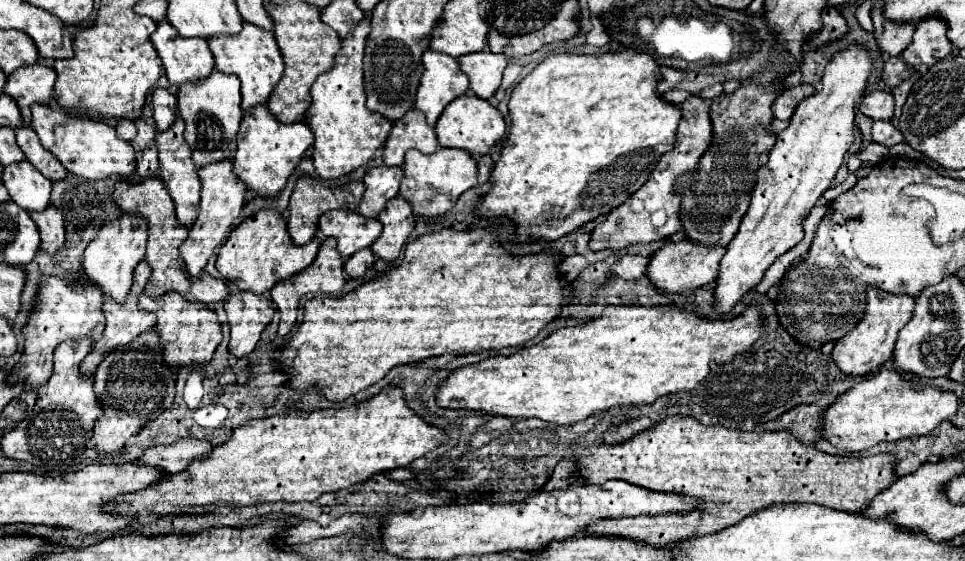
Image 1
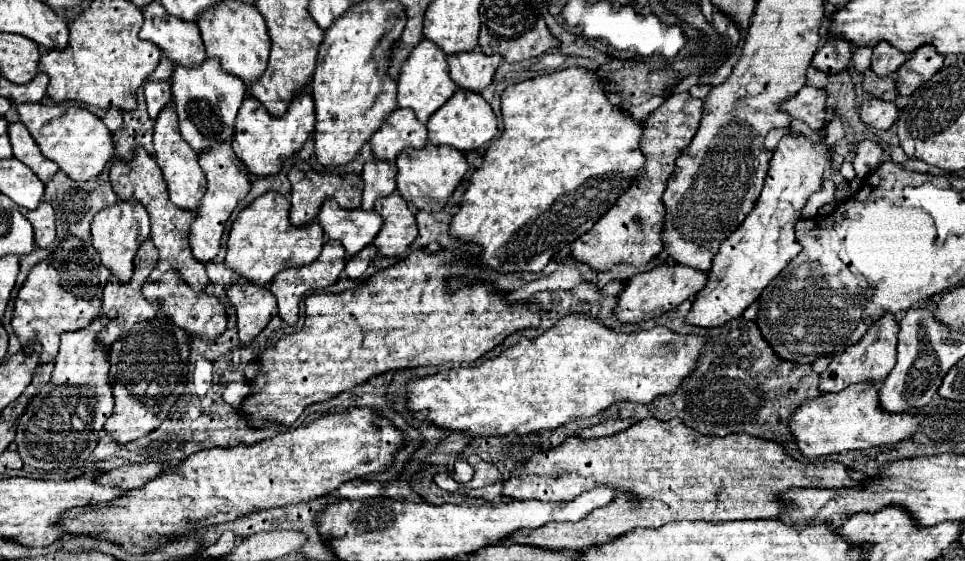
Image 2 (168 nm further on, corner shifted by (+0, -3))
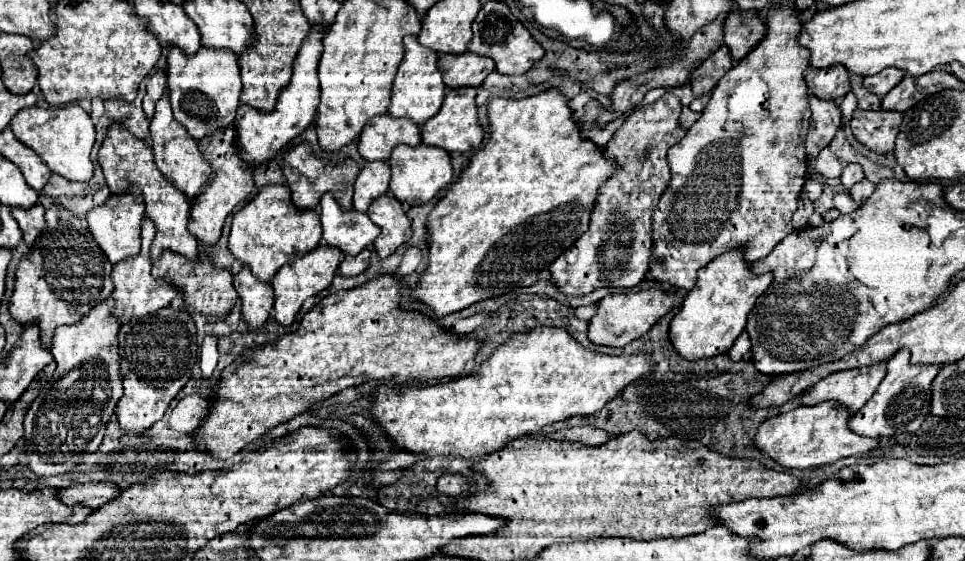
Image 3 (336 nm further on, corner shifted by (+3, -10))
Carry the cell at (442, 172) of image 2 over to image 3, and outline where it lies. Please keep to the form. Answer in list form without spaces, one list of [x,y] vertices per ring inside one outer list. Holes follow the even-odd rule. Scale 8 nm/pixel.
[[[399,144],[395,146],[391,158],[389,158],[389,166],[391,166],[391,192],[393,196],[409,206],[417,206],[417,204],[425,204],[429,202],[435,194],[439,194],[439,190],[443,190],[447,184],[451,184],[453,180],[453,166],[451,166],[451,158],[447,150],[437,150],[435,146],[405,146]]]

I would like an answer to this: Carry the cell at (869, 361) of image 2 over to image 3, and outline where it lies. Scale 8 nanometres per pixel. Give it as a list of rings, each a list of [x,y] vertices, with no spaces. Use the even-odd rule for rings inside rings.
[[[879,362],[877,366],[869,366],[869,370],[839,370],[829,374],[829,378],[823,378],[817,382],[817,386],[809,388],[801,404],[813,406],[821,404],[825,400],[835,400],[845,404],[851,412],[857,412],[865,402],[873,396],[873,390],[881,384],[881,378],[885,376],[885,362]]]

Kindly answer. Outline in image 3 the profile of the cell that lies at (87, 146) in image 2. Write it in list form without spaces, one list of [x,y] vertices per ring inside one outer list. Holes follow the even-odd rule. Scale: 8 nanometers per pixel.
[[[79,104],[65,108],[25,108],[11,120],[11,130],[17,140],[39,154],[51,172],[75,182],[89,182],[89,178],[93,178],[91,148],[95,144],[95,128],[89,114]]]

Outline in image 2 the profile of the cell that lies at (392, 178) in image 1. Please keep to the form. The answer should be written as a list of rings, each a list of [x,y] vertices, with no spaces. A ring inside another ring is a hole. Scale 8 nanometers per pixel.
[[[368,161],[362,171],[362,209],[372,211],[378,197],[396,191],[396,163],[390,161]]]

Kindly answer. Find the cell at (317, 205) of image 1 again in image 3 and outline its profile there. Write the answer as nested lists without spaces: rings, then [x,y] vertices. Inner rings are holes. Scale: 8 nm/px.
[[[299,144],[299,146],[293,146],[285,154],[283,174],[287,178],[287,186],[291,188],[291,198],[293,198],[293,204],[297,206],[297,210],[315,210],[325,192],[333,192],[335,199],[340,202],[343,209],[351,210],[353,208],[353,204],[351,204],[353,184],[359,174],[359,166],[353,160],[345,160],[343,164],[337,164],[337,166],[327,164],[327,162],[315,158],[307,144]]]

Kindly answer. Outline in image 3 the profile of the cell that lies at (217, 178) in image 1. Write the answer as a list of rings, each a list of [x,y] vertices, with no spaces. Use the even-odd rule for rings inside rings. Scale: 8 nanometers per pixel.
[[[229,126],[217,134],[205,136],[199,140],[199,152],[203,158],[211,164],[213,172],[207,184],[203,186],[201,194],[193,200],[191,208],[191,218],[189,218],[189,232],[193,234],[195,240],[213,246],[223,230],[225,218],[233,212],[233,208],[245,200],[245,196],[251,194],[253,190],[253,168],[245,164],[239,154],[237,154],[237,144],[235,144],[235,128]]]

